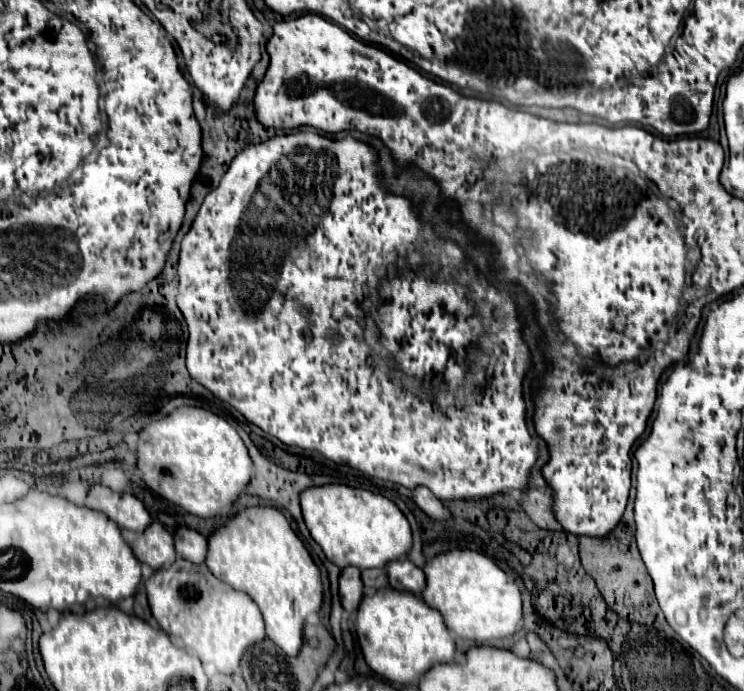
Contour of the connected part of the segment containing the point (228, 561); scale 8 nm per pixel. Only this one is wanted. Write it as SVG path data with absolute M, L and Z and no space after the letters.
M274 507L242 509L226 527L208 539L206 565L232 589L248 593L260 607L266 635L286 655L298 655L304 643L304 625L308 615L322 609L322 579L308 549L292 531L286 517Z

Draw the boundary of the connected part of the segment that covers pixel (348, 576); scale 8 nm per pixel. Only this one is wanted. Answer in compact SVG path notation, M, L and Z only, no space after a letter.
M348 567L340 575L340 597L342 597L342 607L352 615L356 613L362 597L364 597L364 585L360 579L360 569Z

